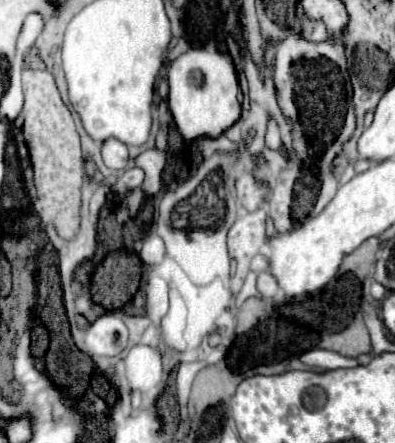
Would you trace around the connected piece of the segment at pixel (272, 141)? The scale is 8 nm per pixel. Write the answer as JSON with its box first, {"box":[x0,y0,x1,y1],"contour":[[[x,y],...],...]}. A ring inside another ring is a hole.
{"box":[265,118,283,150],"contour":[[[270,118],[270,122],[268,122],[268,129],[265,136],[265,142],[267,148],[273,150],[280,149],[283,146],[280,138],[278,124],[276,124],[276,120],[274,120],[274,118]]]}

